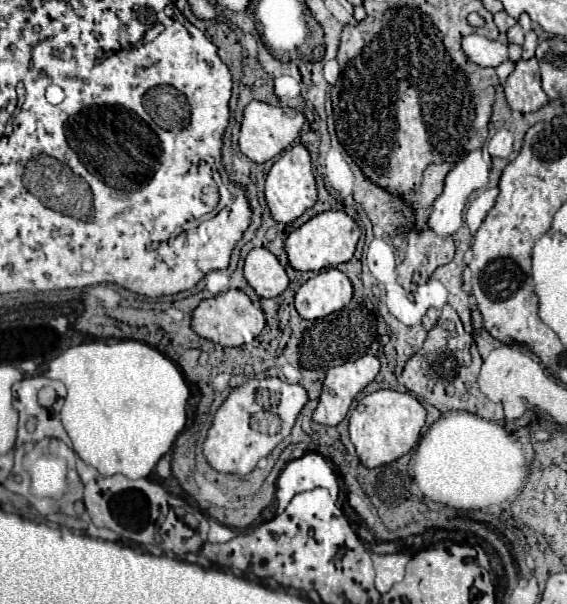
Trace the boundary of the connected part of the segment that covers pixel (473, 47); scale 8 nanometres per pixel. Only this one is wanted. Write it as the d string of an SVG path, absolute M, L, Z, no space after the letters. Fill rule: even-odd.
M481 35L463 37L461 47L467 53L467 57L481 67L497 67L501 61L509 59L507 45L501 45L499 41L489 41Z

